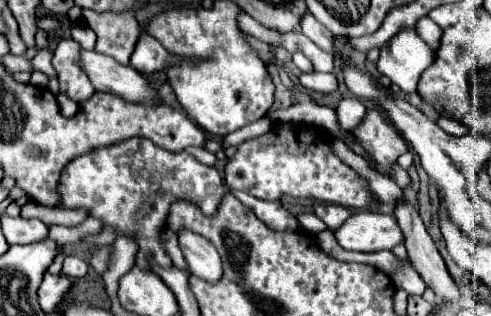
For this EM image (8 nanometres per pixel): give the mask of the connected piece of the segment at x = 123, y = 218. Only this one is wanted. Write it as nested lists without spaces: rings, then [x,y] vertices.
[[[129,138],[129,140],[117,142],[113,146],[93,148],[85,154],[73,158],[61,172],[61,180],[57,186],[57,194],[59,194],[57,208],[87,210],[93,218],[99,218],[103,222],[103,226],[111,226],[117,236],[127,236],[127,238],[135,240],[139,246],[139,250],[135,254],[135,266],[141,270],[151,270],[147,256],[153,256],[153,260],[157,260],[157,264],[161,264],[161,268],[173,266],[173,260],[169,258],[169,254],[163,246],[163,240],[161,240],[161,232],[167,226],[171,204],[175,204],[177,200],[189,200],[189,202],[197,204],[205,216],[213,216],[213,214],[217,214],[217,208],[219,208],[225,192],[227,190],[225,190],[223,178],[217,172],[217,168],[201,164],[195,156],[191,156],[187,152],[175,154],[165,148],[159,148],[157,144],[153,144],[147,138]]]

